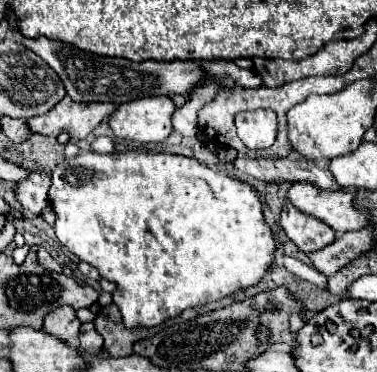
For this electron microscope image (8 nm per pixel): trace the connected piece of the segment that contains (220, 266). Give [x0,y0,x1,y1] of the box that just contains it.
[48,151,278,327]

